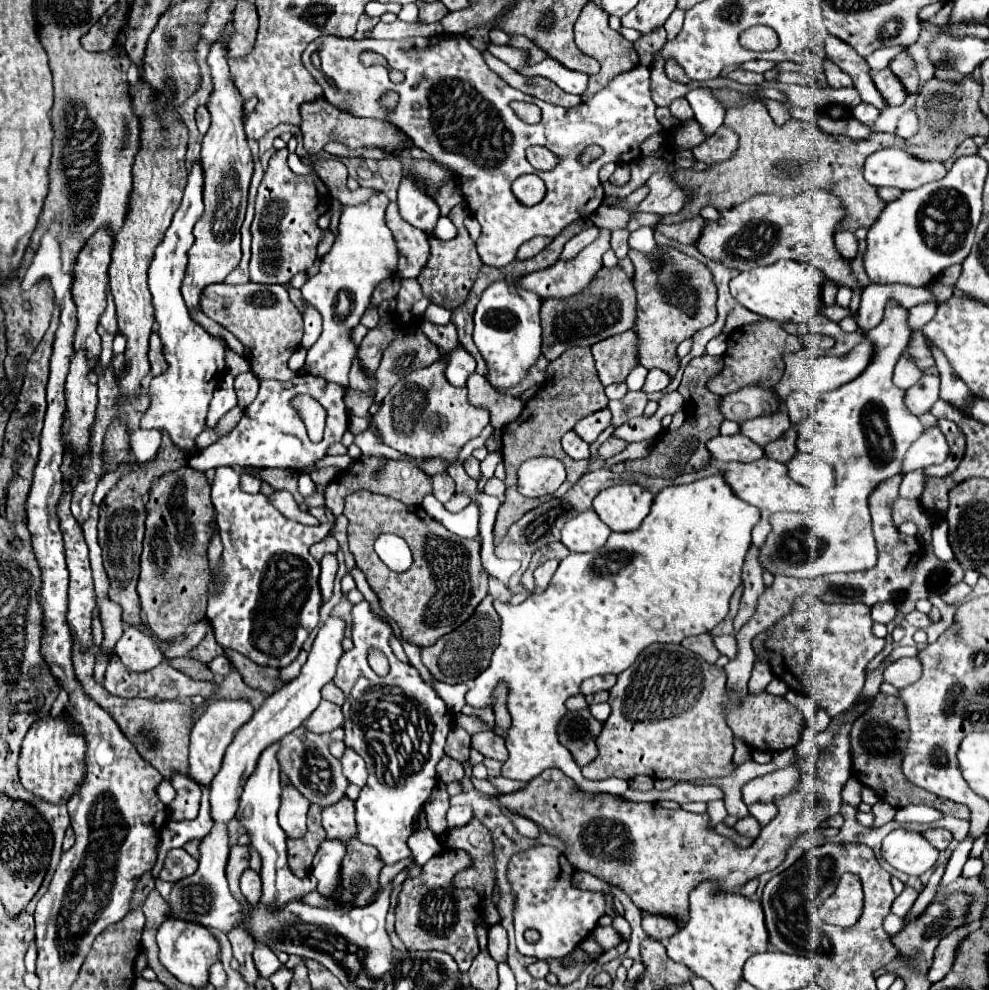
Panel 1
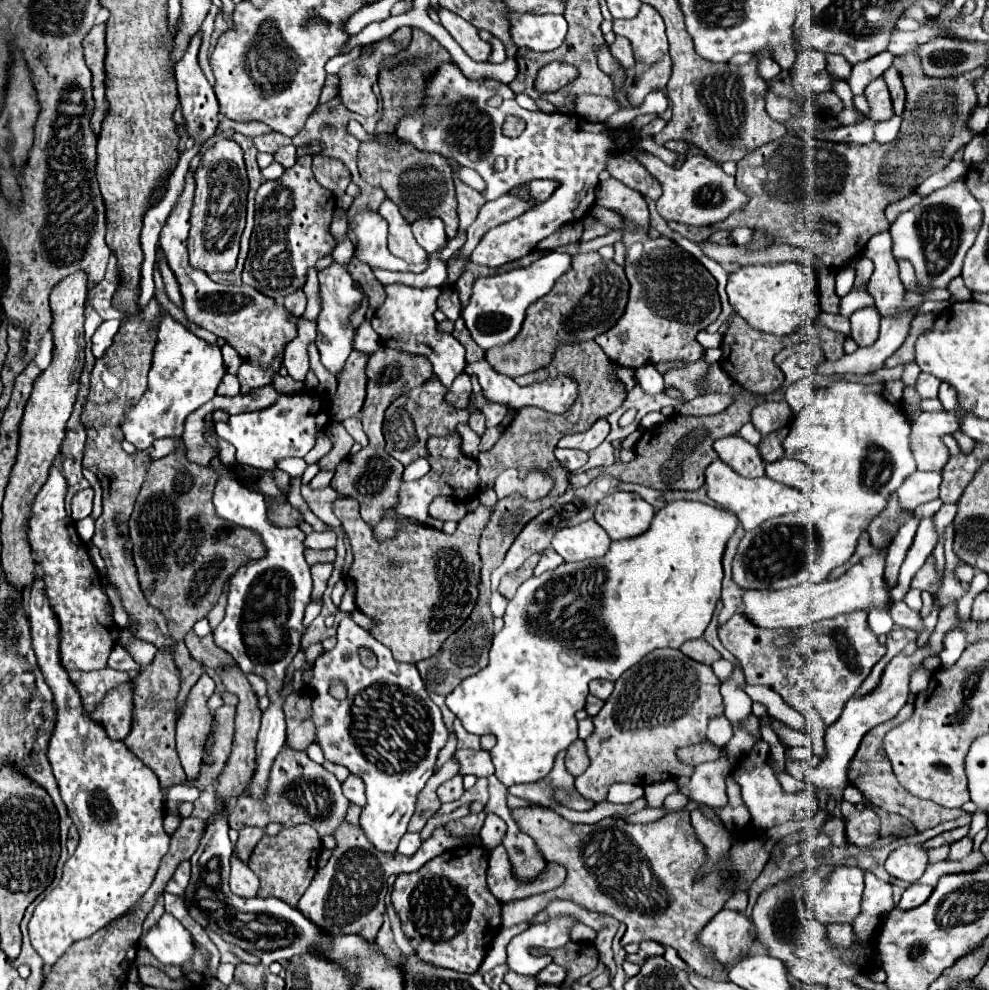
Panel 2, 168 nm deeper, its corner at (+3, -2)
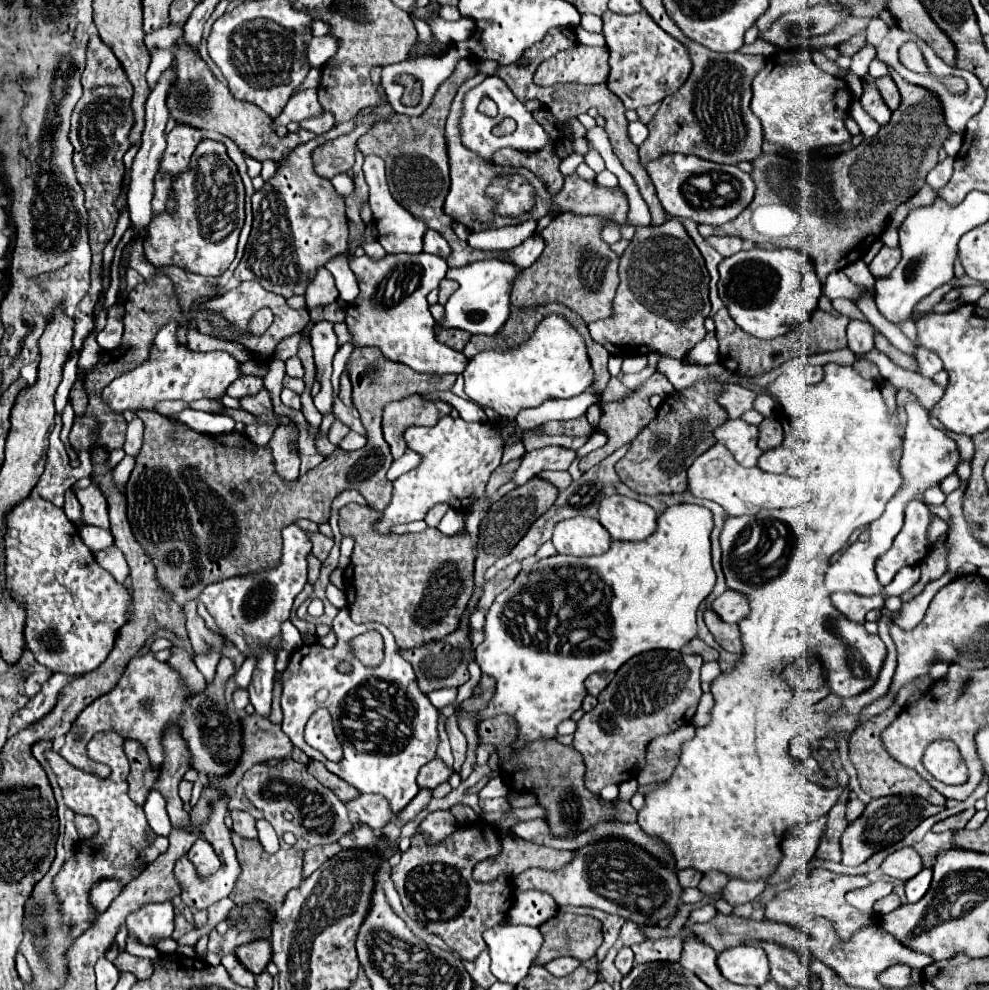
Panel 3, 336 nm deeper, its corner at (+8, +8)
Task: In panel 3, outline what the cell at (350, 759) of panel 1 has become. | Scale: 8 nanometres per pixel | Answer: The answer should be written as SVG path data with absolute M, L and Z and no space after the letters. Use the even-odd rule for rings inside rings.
M359 794L351 804L347 804L347 810L355 812L359 822L369 824L373 830L381 830L393 818L387 800L379 794Z

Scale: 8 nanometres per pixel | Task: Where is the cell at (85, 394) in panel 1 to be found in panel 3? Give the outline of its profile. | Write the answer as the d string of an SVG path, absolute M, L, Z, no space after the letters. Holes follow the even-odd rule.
M35 490L27 496L27 500L21 500L9 512L5 544L7 588L17 600L27 602L25 640L35 658L53 672L63 674L85 674L101 666L113 650L119 628L127 620L127 588L117 584L113 576L95 562L95 554L83 544L77 526L65 516L63 508L57 508L49 500L43 500Z

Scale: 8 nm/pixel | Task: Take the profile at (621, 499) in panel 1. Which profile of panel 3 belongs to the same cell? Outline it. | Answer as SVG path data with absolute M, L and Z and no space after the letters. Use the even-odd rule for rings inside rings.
M607 496L599 504L599 522L607 528L613 540L645 540L655 530L657 512L629 496Z

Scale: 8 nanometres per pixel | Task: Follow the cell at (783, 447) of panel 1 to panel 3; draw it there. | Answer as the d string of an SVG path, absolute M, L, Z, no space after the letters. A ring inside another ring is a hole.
M765 418L759 424L759 448L765 450L773 450L777 446L781 446L783 442L783 430L777 418Z

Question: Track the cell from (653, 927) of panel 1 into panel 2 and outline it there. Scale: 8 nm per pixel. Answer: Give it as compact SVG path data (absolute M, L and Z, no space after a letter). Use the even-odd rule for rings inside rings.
M642 942L640 944L640 952L636 956L628 956L628 960L642 964L644 960L652 958L652 956L662 956L664 954L664 946L660 946L658 942Z

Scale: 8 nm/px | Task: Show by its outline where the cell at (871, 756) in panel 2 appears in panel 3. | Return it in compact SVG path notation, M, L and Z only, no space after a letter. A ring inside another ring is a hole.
M895 702L887 712L873 716L871 720L859 724L859 728L853 730L851 738L849 738L849 760L853 762L855 770L857 770L857 778L859 784L863 788L865 794L869 794L871 798L883 798L883 796L895 796L895 794L907 794L907 792L915 792L915 796L921 796L925 800L929 800L935 806L945 806L945 796L941 796L937 790L933 790L919 774L915 774L911 768L903 768L899 762L895 762L887 750L881 746L879 734L899 716L903 708Z

